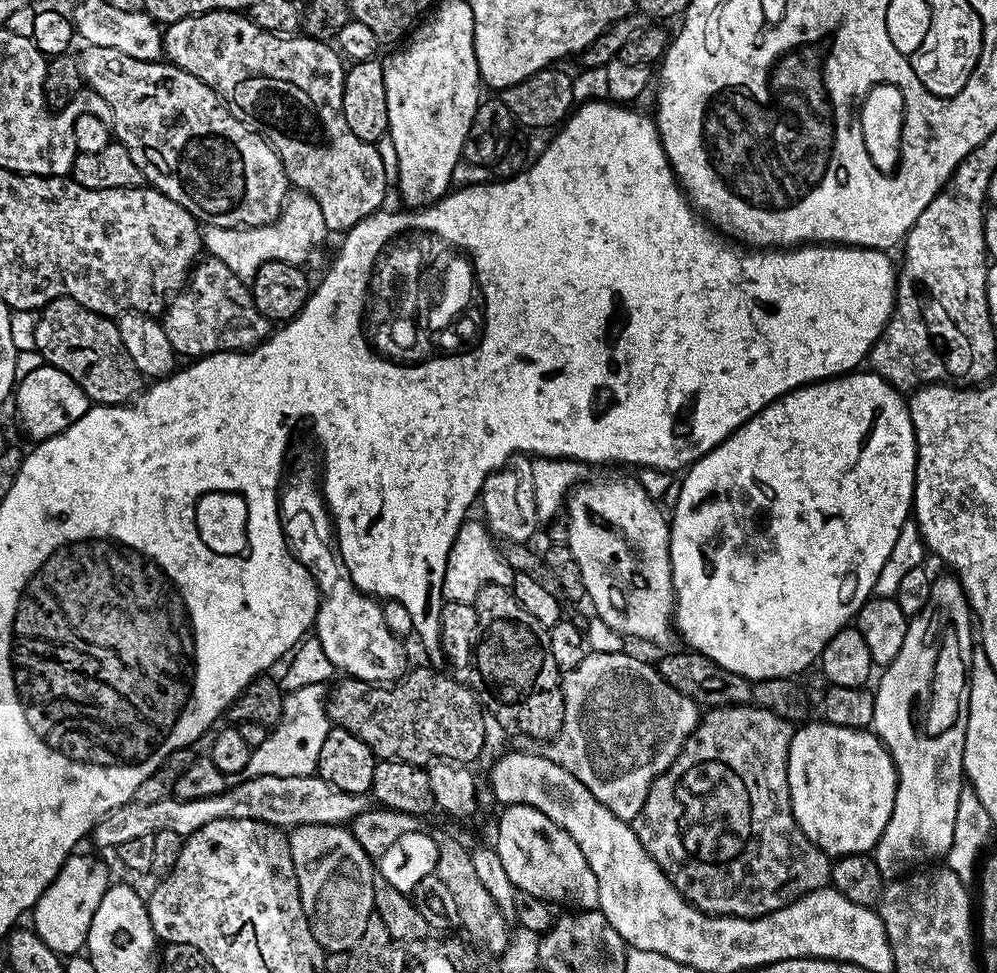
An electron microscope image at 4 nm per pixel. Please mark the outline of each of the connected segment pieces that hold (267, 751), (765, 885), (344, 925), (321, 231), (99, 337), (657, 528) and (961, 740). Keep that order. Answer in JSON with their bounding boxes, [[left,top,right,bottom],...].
[[243,684,330,778],[634,706,832,916],[288,824,378,953],[202,189,329,282],[36,296,141,405],[566,476,676,644],[872,574,974,878]]

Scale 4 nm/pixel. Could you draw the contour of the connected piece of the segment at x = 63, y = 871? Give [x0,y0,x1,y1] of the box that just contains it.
[31,852,112,956]

